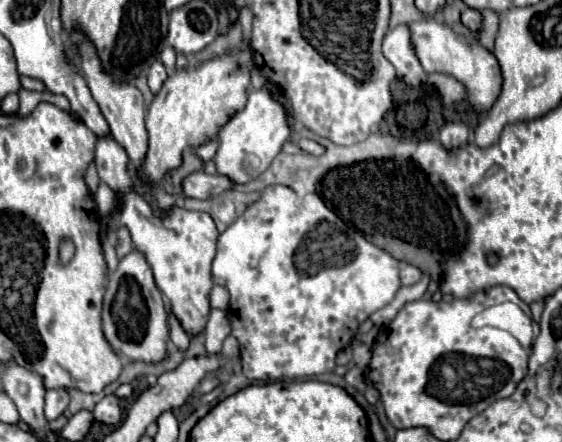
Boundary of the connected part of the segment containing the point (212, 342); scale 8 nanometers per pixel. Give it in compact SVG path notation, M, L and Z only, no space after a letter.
M212 309L210 323L206 325L206 351L208 353L220 353L224 339L230 335L230 323L224 311Z

